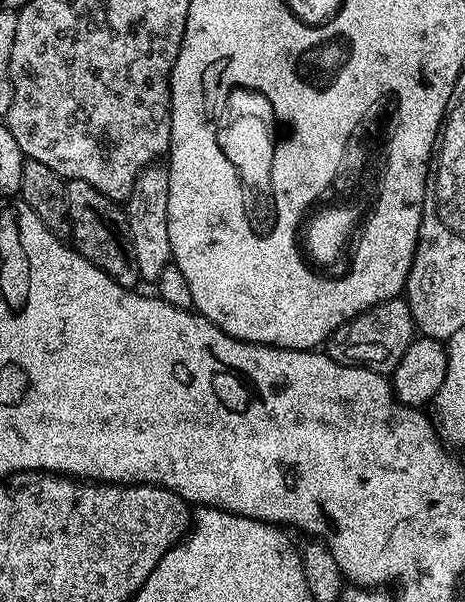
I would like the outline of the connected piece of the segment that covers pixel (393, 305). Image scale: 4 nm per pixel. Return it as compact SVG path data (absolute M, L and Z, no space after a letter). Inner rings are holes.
M401 296L388 298L335 328L335 332L327 340L327 353L336 362L348 362L350 366L362 366L389 376L418 334L408 301Z

